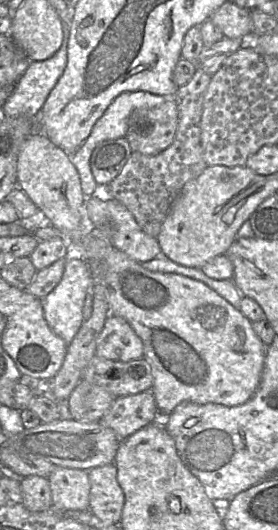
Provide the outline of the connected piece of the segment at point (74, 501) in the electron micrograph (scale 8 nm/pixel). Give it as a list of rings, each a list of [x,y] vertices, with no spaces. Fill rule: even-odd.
[[[55,466],[48,476],[52,505],[62,510],[88,510],[88,471]]]

